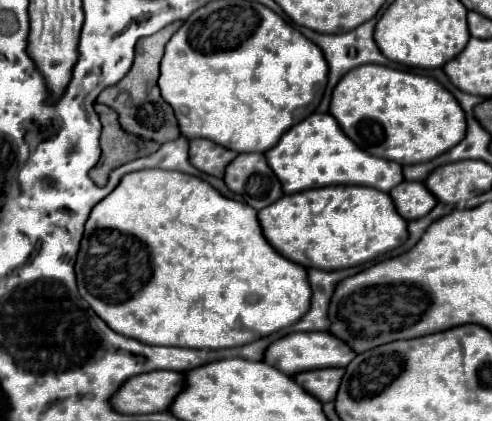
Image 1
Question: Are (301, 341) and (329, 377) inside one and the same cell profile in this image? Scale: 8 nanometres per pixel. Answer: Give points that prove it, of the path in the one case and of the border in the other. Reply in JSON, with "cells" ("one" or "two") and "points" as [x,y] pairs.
{"cells":"two","points":[[293,376],[303,371],[319,370],[324,368],[345,369]]}

